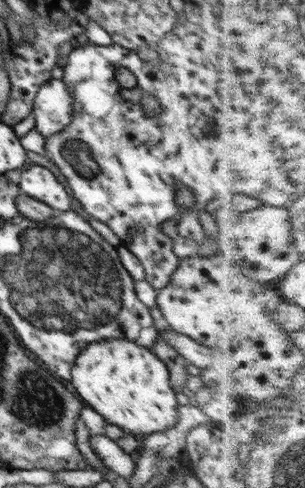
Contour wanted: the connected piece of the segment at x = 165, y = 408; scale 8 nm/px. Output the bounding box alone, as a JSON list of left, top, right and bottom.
[71,339,177,437]

